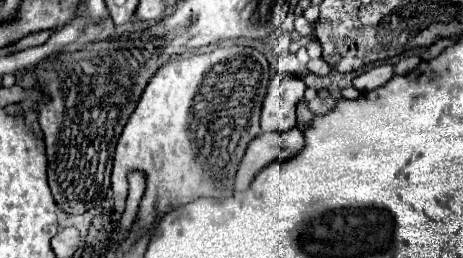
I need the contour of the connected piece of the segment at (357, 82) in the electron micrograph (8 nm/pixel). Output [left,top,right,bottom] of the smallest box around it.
[352,66,394,92]

